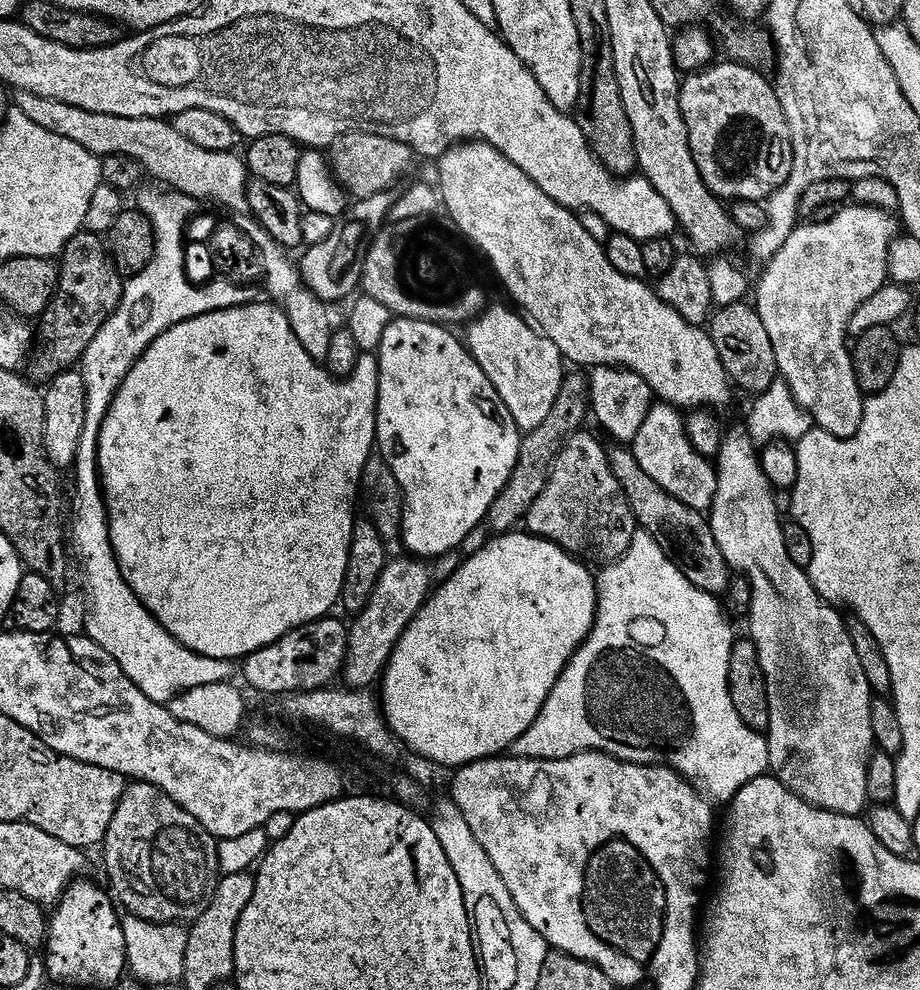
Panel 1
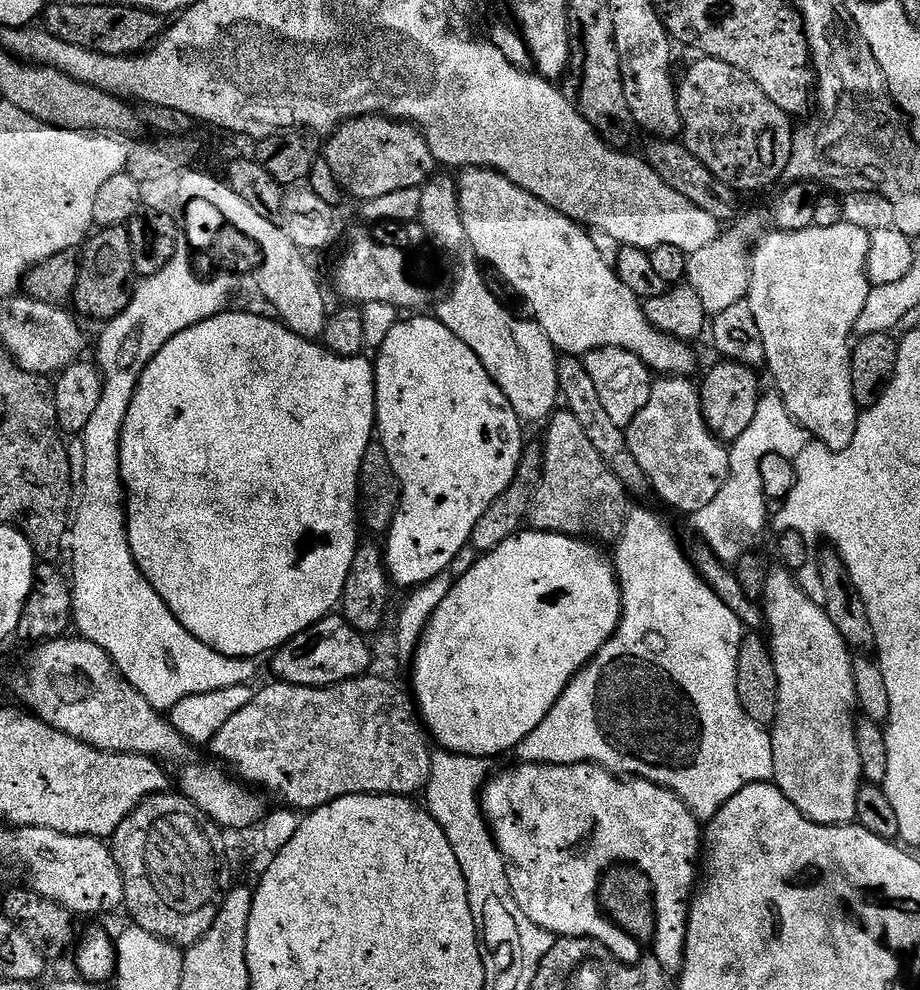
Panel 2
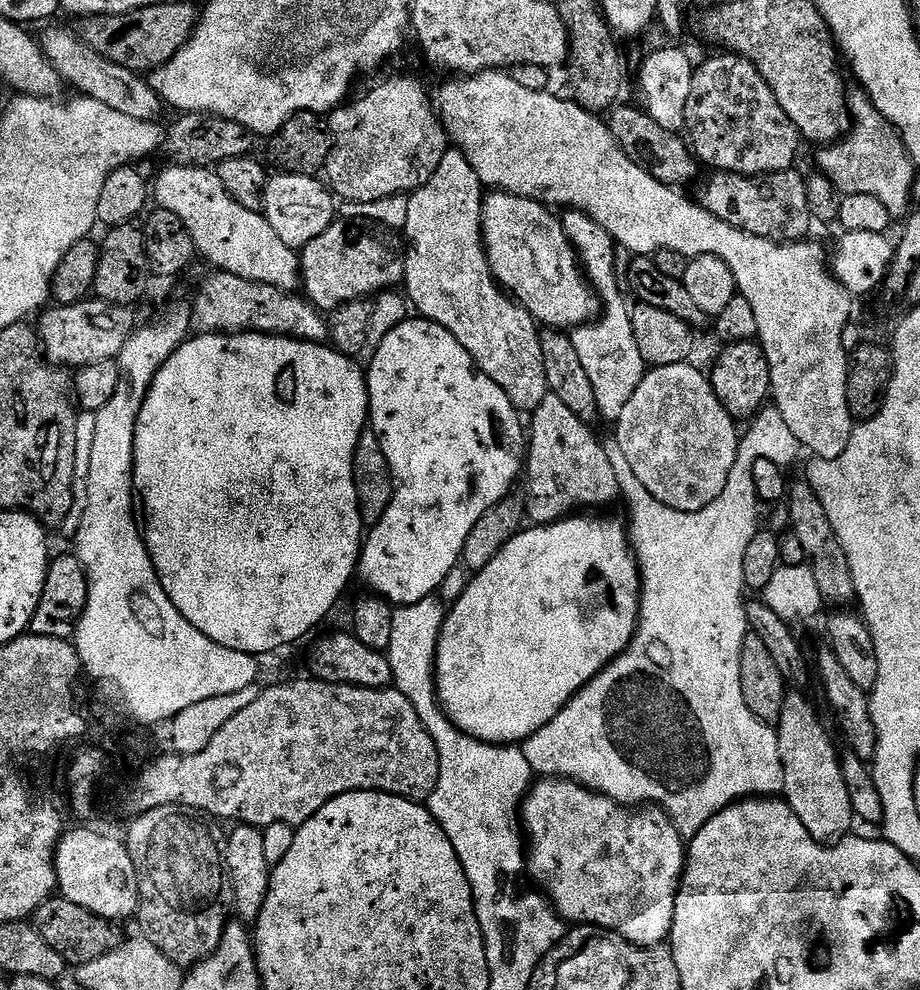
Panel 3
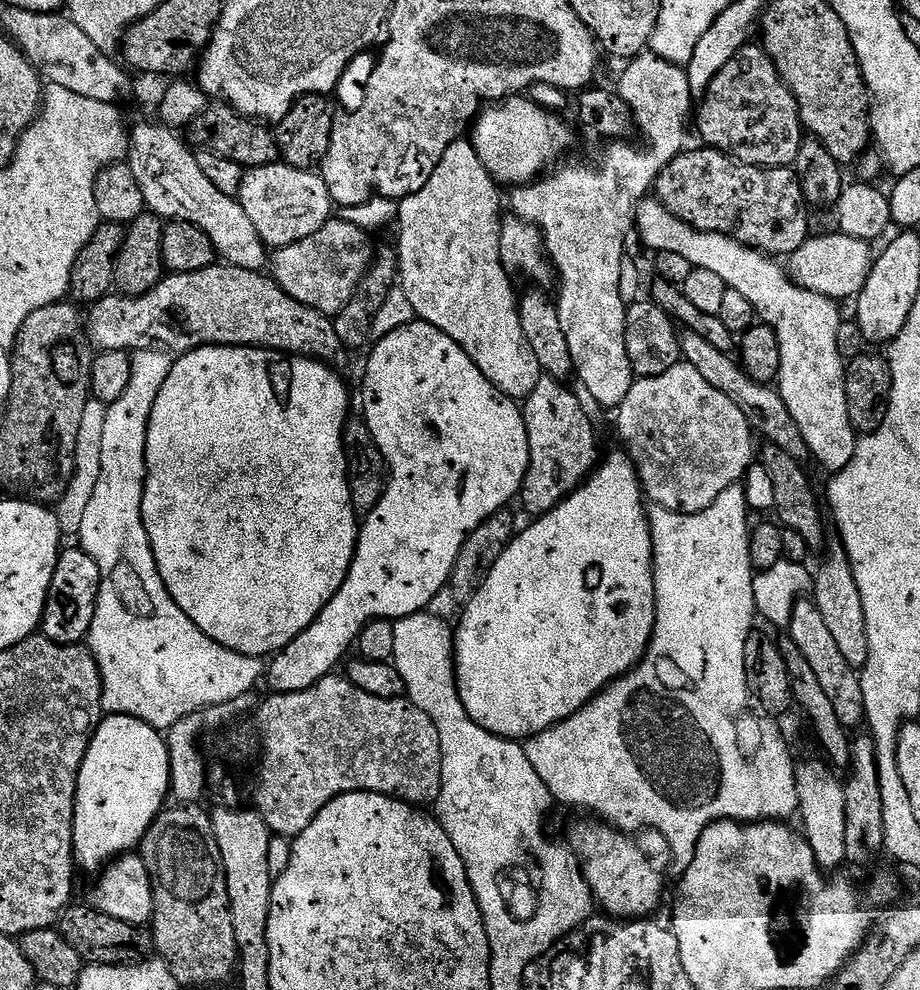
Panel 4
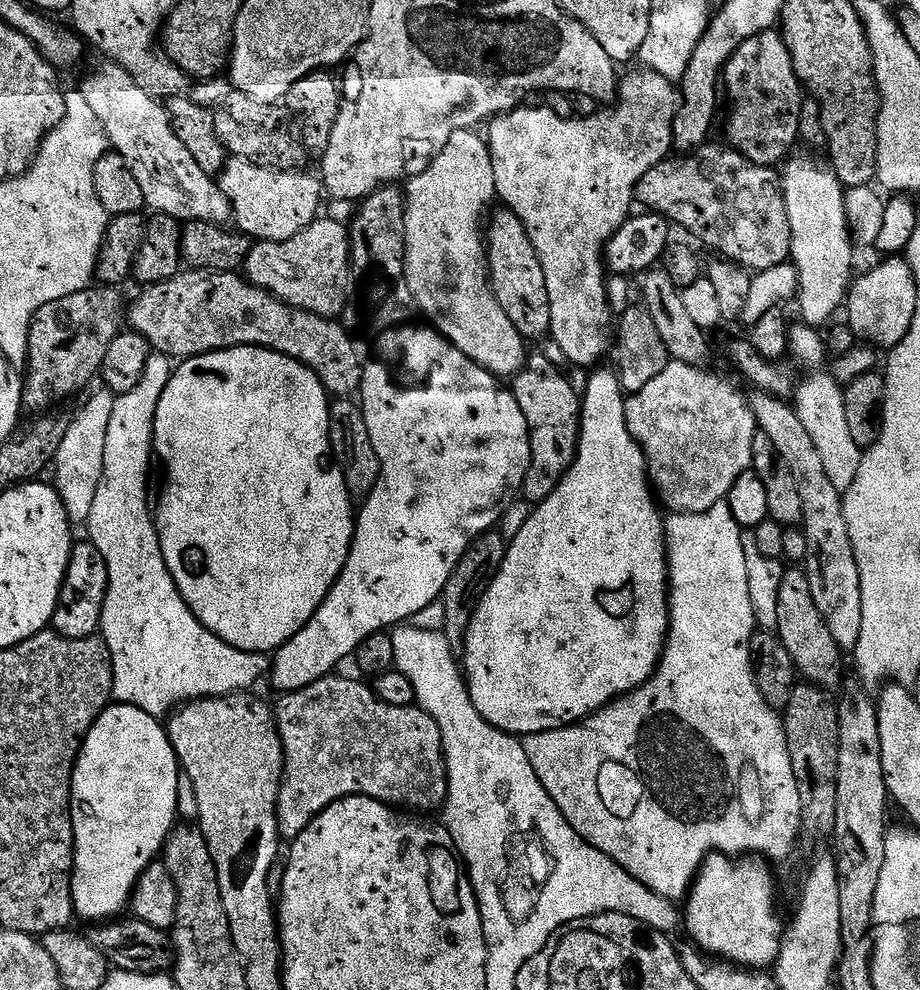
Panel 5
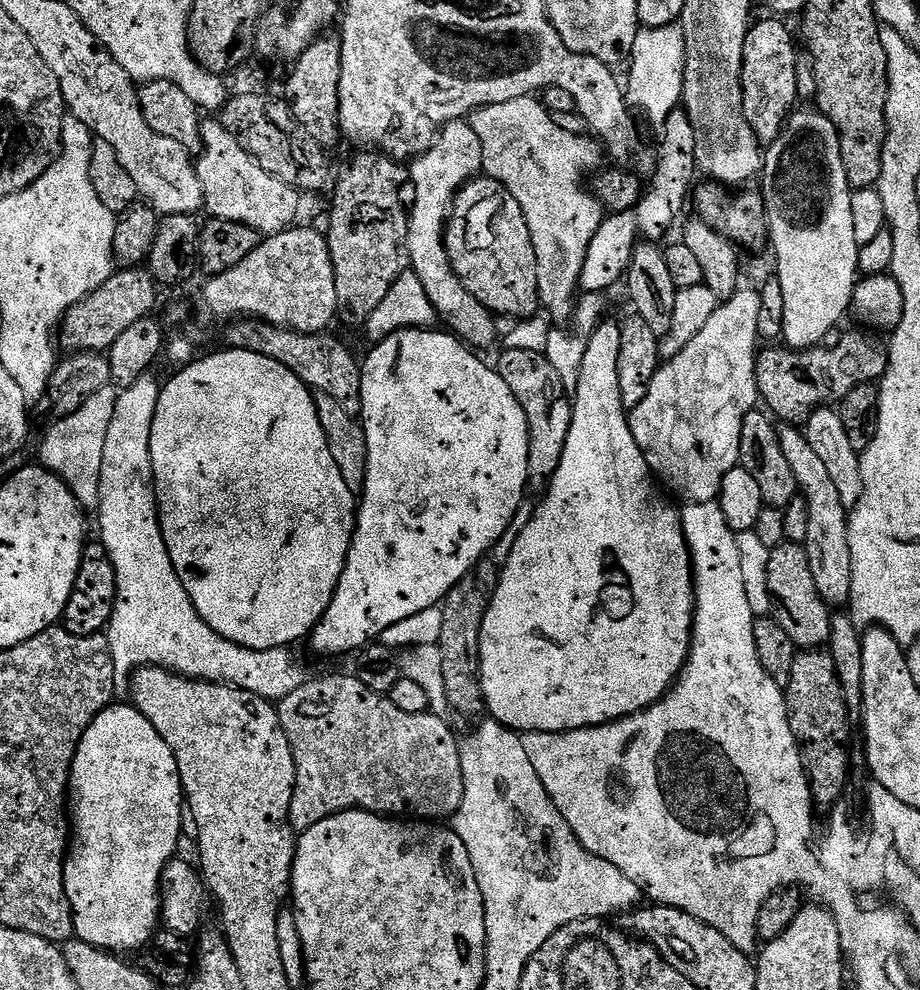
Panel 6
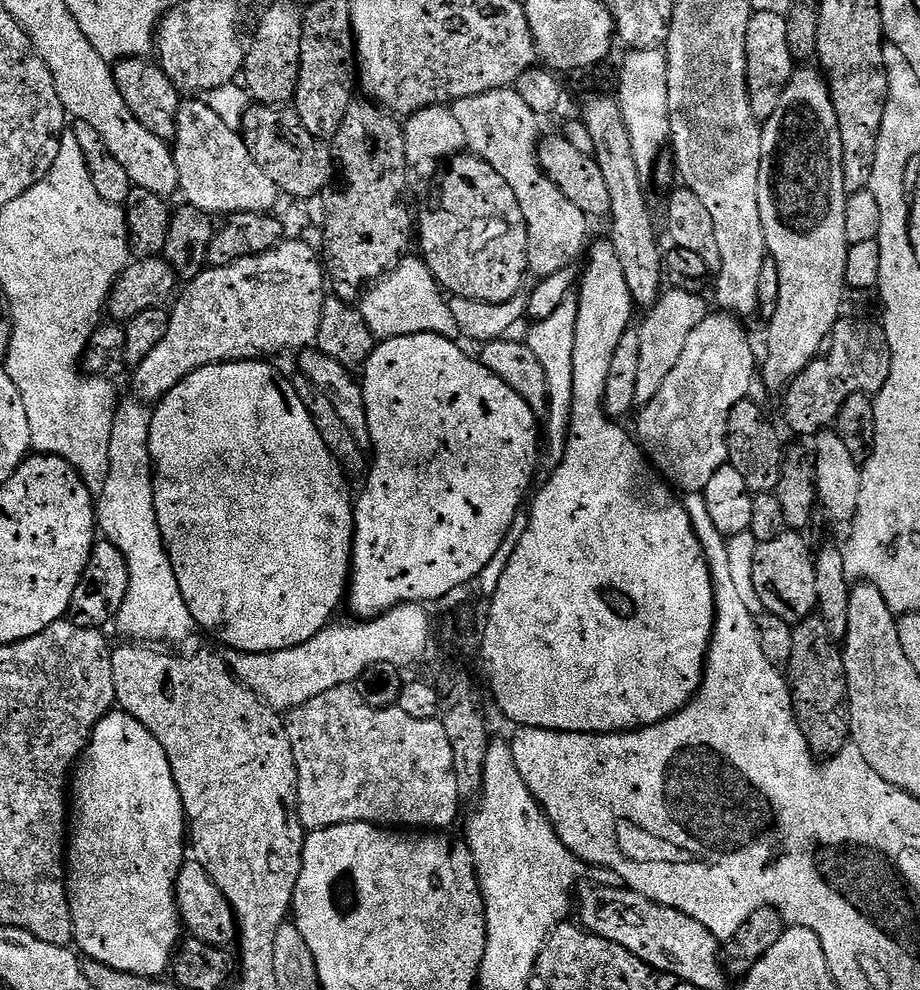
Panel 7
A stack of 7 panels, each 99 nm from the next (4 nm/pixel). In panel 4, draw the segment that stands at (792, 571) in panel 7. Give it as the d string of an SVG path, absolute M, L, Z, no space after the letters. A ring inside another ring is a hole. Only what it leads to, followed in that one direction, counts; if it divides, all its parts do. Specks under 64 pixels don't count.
M800 598L796 602L786 627L786 636L794 642L794 646L798 646L798 650L802 650L802 655L806 657L810 670L814 670L814 675L817 676L818 683L822 685L826 698L834 706L838 714L838 722L842 722L842 726L849 730L855 730L859 724L861 727L865 723L865 718L860 677L857 669L852 668L850 662L846 662L846 658L842 658L842 653L834 643L829 628L826 627L826 621L822 618L822 614L818 614L815 600Z

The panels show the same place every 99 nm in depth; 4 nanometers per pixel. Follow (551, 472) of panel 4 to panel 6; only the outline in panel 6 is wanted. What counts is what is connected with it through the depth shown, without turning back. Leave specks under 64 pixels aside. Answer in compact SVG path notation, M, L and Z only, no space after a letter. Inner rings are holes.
M508 348L494 360L496 373L510 386L514 398L522 406L528 419L528 479L547 482L562 462L562 450L566 450L566 438L570 434L572 400L558 378L558 370L550 366L543 351L532 348Z

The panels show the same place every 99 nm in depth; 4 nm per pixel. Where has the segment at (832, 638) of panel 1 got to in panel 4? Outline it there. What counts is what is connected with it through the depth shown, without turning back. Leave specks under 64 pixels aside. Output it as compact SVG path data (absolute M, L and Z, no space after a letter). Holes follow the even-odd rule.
M808 760L805 764L802 762L796 764L796 795L798 796L798 820L804 823L802 835L807 840L810 847L816 855L816 863L821 869L836 868L839 864L845 863L846 854L846 798L844 797L844 785L841 777L836 777L837 773L833 771L827 763L819 764L816 760Z

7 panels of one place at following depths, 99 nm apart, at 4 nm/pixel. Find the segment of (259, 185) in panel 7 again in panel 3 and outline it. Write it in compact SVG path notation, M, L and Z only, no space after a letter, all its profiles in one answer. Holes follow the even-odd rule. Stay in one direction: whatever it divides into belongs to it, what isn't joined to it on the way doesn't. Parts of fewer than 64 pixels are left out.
M289 172L272 175L267 177L264 185L262 214L270 222L270 226L274 226L274 234L278 234L278 238L282 238L286 246L303 250L337 219L337 201L327 183L316 176L295 176Z

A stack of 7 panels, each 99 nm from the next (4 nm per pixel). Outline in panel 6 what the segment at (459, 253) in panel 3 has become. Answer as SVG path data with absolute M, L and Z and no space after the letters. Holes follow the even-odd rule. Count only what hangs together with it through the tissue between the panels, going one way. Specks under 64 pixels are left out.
M467 119L455 120L443 128L440 135L436 137L435 144L430 150L426 150L421 156L415 157L410 164L410 188L413 188L412 204L410 200L410 211L408 214L408 263L410 271L426 286L426 294L434 306L437 317L449 324L447 327L465 344L473 349L488 348L496 340L497 317L488 311L470 290L454 274L450 266L450 258L446 254L444 245L444 229L448 223L448 217L456 198L456 193L468 183L469 180L481 175L484 163L482 162L482 142L478 142L478 134L474 134L471 123Z

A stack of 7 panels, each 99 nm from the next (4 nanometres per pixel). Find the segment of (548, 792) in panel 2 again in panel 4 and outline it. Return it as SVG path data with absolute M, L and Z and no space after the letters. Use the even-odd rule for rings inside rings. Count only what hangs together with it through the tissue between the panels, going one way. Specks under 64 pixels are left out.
M592 818L580 820L568 832L566 843L582 865L592 899L613 918L644 918L660 904L664 875L672 864L672 851L660 832L625 834Z

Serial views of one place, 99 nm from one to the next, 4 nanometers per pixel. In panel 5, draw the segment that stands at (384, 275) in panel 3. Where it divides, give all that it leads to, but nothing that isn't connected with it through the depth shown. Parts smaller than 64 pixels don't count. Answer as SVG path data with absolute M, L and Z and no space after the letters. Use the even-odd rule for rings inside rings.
M317 218L294 238L286 242L262 240L253 243L247 260L242 265L243 275L254 288L262 288L291 308L301 308L310 314L339 317L349 303L350 242L349 229L327 218Z

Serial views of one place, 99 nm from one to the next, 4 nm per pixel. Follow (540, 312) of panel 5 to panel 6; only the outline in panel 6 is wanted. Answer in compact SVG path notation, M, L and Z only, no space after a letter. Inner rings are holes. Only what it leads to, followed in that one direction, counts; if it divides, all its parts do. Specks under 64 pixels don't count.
M481 174L456 193L444 229L444 245L454 274L489 312L500 318L517 316L524 320L541 311L538 258L534 258L530 226L518 198L502 182Z

